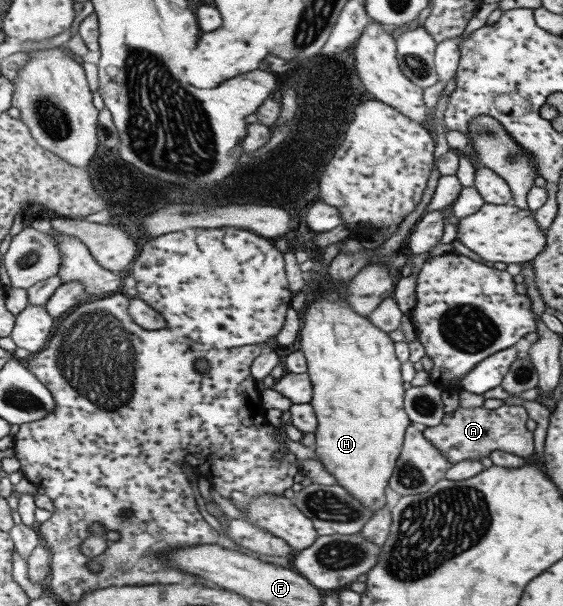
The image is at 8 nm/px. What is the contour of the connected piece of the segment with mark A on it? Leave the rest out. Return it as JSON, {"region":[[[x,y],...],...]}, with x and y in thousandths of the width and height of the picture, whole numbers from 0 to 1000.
{"region":[[[897,668],[881,675],[819,673],[812,672],[799,682],[790,682],[778,701],[750,705],[750,718],[782,748],[794,754],[801,767],[826,757],[849,759],[851,754],[867,752],[872,744],[888,743],[934,757],[948,748],[947,713],[934,710],[936,682],[931,670]]]}

